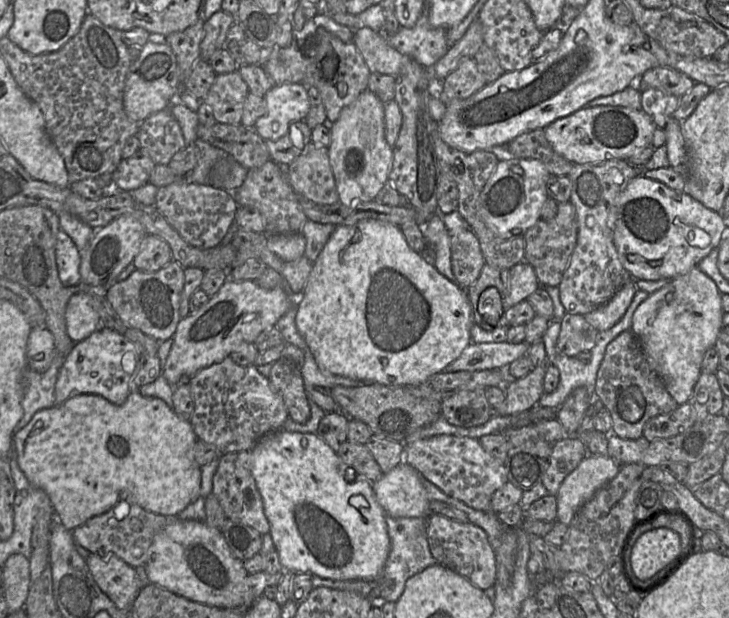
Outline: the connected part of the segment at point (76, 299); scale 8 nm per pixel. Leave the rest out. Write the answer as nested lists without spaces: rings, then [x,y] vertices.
[[[82,292],[73,294],[66,306],[67,334],[74,342],[80,342],[99,329],[101,318],[92,305],[91,298]]]

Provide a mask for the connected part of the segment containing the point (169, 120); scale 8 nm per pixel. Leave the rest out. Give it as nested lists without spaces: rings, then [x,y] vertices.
[[[170,106],[152,114],[140,123],[136,137],[140,148],[144,149],[157,165],[168,165],[173,156],[187,146],[181,126],[173,116]]]

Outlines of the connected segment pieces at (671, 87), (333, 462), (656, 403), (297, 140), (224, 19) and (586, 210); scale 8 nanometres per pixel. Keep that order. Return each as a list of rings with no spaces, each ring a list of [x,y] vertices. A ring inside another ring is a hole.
[[[655,67],[642,75],[641,90],[654,88],[666,94],[681,97],[692,89],[695,82],[674,69]]]
[[[279,429],[263,436],[250,450],[252,457],[252,474],[256,486],[263,500],[264,513],[270,525],[270,534],[273,539],[275,549],[278,552],[280,563],[284,571],[292,573],[309,573],[332,580],[377,580],[383,573],[387,558],[391,550],[391,540],[387,528],[387,514],[376,499],[373,486],[370,480],[360,477],[358,474],[353,482],[345,479],[348,466],[342,461],[335,452],[321,437],[316,433],[303,433]],[[362,495],[368,502],[367,507],[355,508],[349,500],[353,496]]]
[[[630,330],[623,331],[608,344],[597,373],[595,395],[602,400],[605,409],[610,412],[612,433],[622,439],[629,440],[641,439],[644,427],[651,418],[669,414],[679,406],[666,390],[662,379],[650,367],[639,340]]]
[[[304,121],[292,123],[288,132],[276,141],[267,140],[270,158],[282,167],[289,166],[311,141],[311,129]]]
[[[221,10],[206,20],[200,44],[201,59],[208,61],[216,50],[224,48],[227,32],[236,21],[236,16]]]
[[[610,159],[596,164],[574,164],[568,174],[572,188],[569,201],[576,209],[578,235],[569,264],[558,285],[560,300],[567,313],[585,315],[594,311],[606,304],[626,282],[633,279],[619,260],[613,234],[616,224],[616,200],[630,180],[642,173],[642,168],[633,166],[627,160]]]

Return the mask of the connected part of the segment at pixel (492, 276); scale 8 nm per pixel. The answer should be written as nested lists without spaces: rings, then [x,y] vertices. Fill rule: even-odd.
[[[485,263],[477,280],[467,288],[467,294],[472,306],[473,322],[487,331],[492,331],[496,327],[509,327],[509,310],[512,307],[509,305],[509,269]],[[488,287],[497,288],[502,301],[502,314],[496,325],[483,321],[477,309],[479,297]]]

